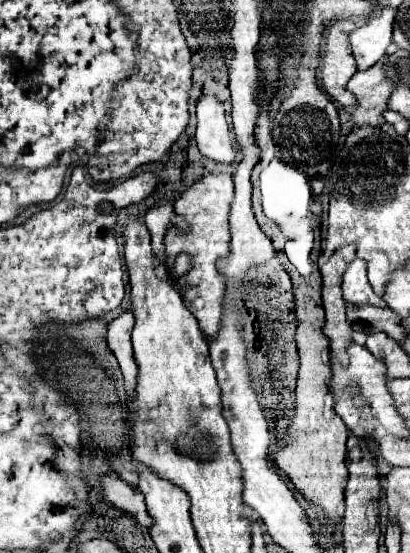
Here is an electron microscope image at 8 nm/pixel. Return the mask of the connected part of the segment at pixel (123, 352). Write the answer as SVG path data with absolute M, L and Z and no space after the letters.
M123 312L119 318L115 318L109 328L107 328L107 342L109 348L113 350L115 358L119 360L123 378L125 378L125 390L127 390L127 400L135 396L135 380L137 380L137 364L133 358L133 348L131 348L131 330L135 324L133 312Z

